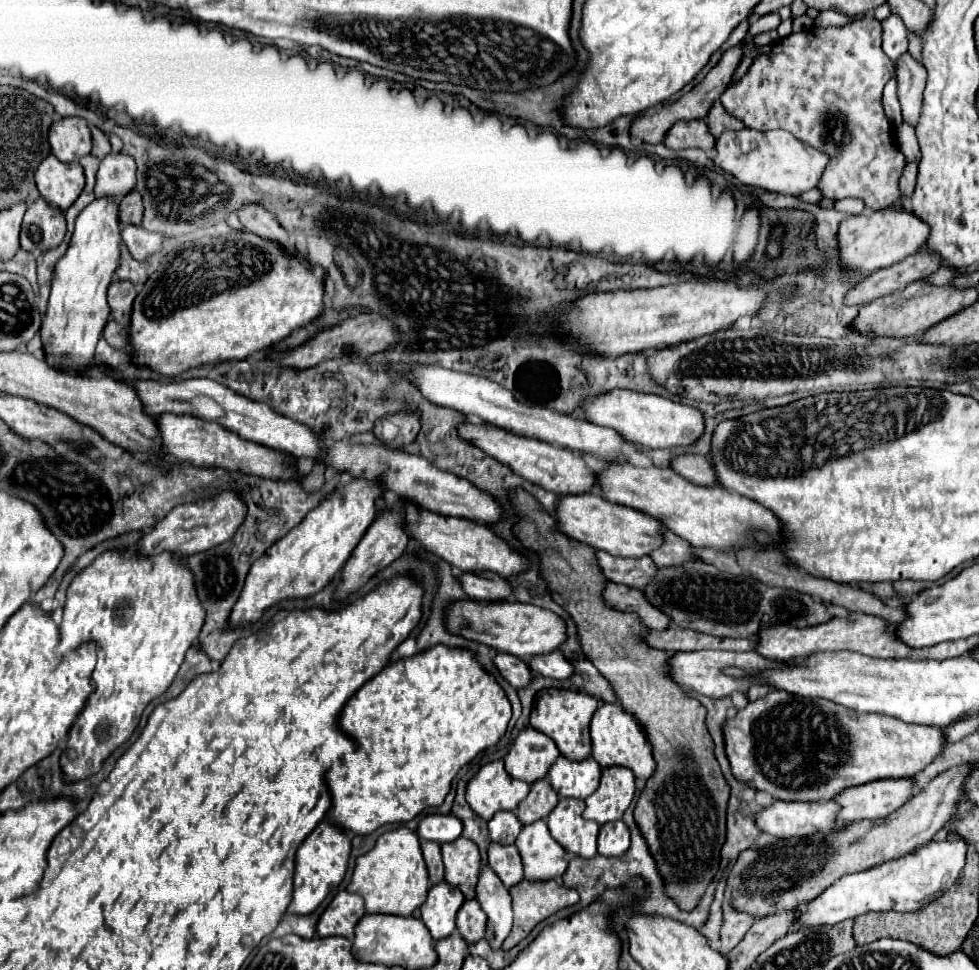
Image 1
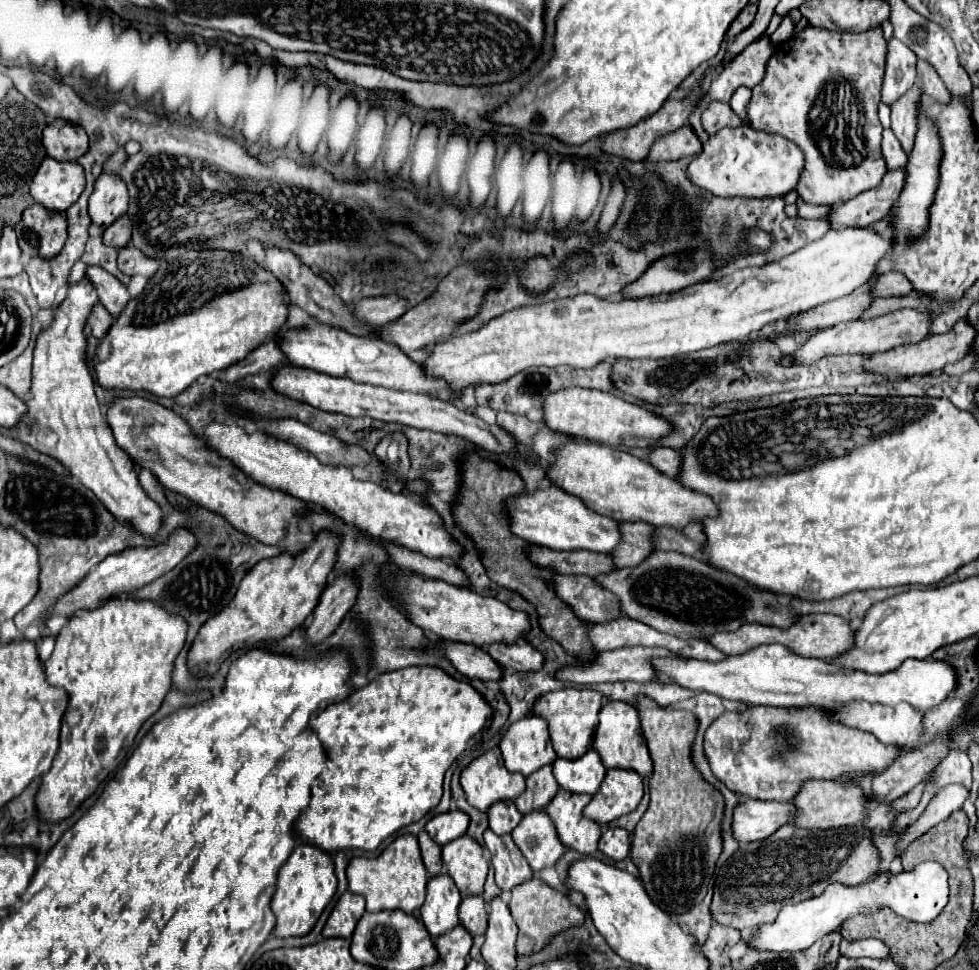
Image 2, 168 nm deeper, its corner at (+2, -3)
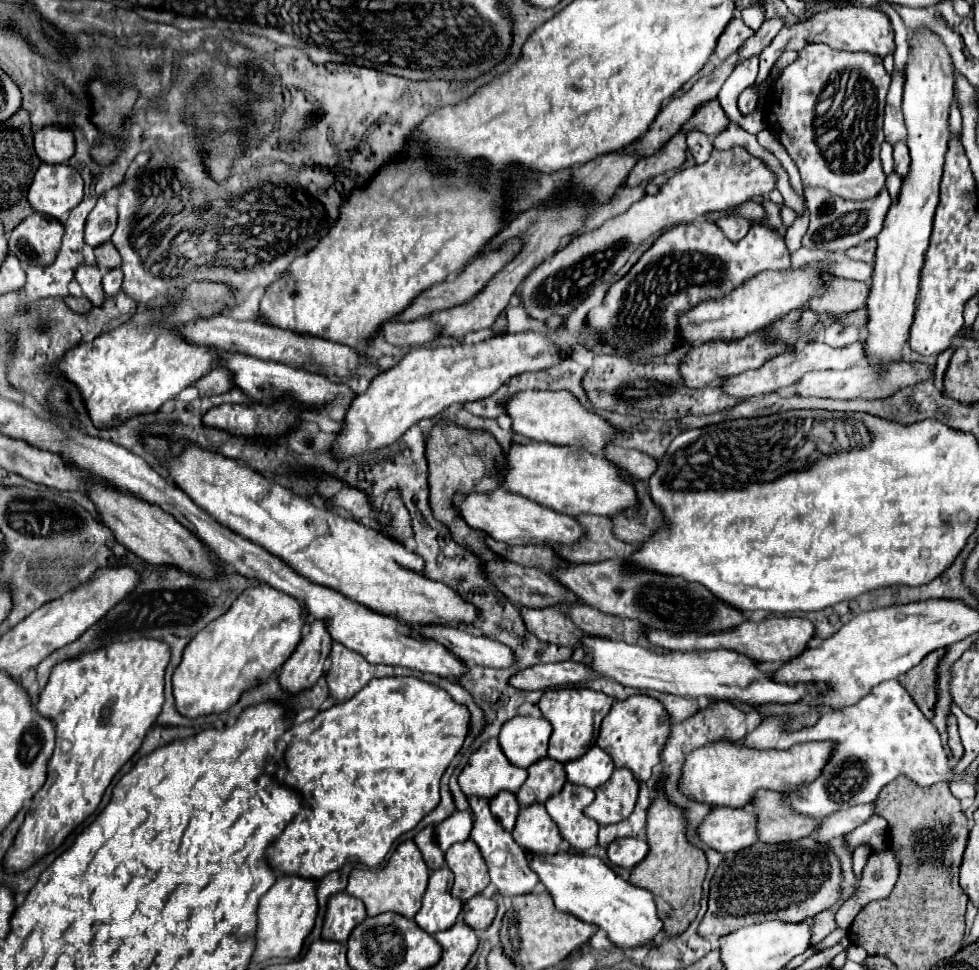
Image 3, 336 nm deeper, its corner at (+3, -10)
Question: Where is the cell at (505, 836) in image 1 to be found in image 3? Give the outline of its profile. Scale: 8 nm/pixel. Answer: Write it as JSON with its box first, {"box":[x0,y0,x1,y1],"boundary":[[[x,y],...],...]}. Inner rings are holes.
{"box":[490,792,518,830],"boundary":[[[498,792],[494,796],[494,800],[490,800],[490,808],[492,808],[492,814],[500,820],[500,824],[506,828],[506,830],[512,830],[514,824],[516,824],[516,816],[518,816],[518,800],[512,792]]]}

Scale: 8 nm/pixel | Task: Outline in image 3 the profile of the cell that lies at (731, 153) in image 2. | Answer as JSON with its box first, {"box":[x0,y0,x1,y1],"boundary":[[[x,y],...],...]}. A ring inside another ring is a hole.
{"box":[516,148,776,322],"boundary":[[[732,148],[732,150],[724,150],[724,152],[714,150],[706,164],[696,164],[692,168],[684,168],[684,170],[676,172],[664,186],[660,186],[658,194],[644,196],[642,200],[632,204],[624,214],[610,218],[600,228],[584,232],[578,238],[574,236],[564,248],[560,248],[548,260],[544,260],[540,266],[536,266],[524,278],[524,282],[522,282],[522,286],[518,288],[516,294],[518,294],[526,314],[532,320],[546,322],[554,314],[556,316],[568,316],[576,308],[576,304],[580,304],[582,300],[586,300],[594,292],[596,286],[610,282],[612,276],[628,262],[630,252],[634,252],[652,234],[656,234],[660,230],[674,228],[678,224],[690,224],[698,216],[704,216],[704,214],[714,212],[714,210],[726,210],[726,208],[738,206],[738,204],[746,202],[752,196],[768,196],[774,188],[776,188],[776,176],[772,172],[768,172],[768,168],[766,168],[766,164],[762,160],[756,160],[754,156],[744,152],[744,148]]]}

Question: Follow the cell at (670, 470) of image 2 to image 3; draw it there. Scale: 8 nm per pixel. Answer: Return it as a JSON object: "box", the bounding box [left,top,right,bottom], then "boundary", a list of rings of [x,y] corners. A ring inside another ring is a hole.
{"box":[604,444,656,480],"boundary":[[[608,444],[604,448],[604,458],[616,464],[618,468],[622,468],[624,472],[632,472],[632,476],[640,476],[640,480],[648,480],[648,476],[652,476],[652,472],[656,470],[656,460],[652,460],[650,456],[644,456],[638,450],[620,448],[616,444]]]}

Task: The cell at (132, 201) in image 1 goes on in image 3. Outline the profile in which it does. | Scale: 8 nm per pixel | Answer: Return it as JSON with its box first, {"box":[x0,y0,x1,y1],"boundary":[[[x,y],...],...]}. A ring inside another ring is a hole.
{"box":[94,244,120,270],"boundary":[[[104,244],[100,248],[94,250],[96,252],[96,264],[102,270],[112,270],[120,266],[120,256],[116,256],[116,248],[112,248],[112,244]]]}

